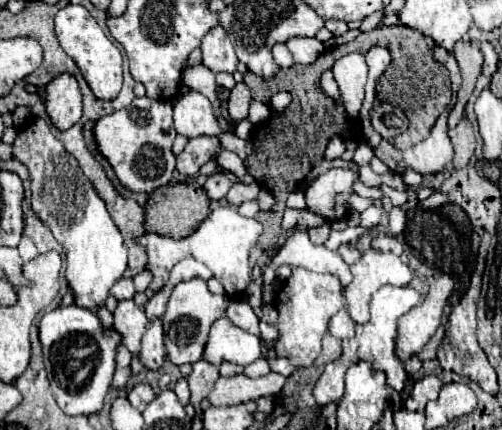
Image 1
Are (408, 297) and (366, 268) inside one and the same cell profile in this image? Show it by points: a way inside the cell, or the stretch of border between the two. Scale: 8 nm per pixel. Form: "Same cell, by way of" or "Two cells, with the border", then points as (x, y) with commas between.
Two cells, with the border (356, 331), (357, 325), (365, 325), (365, 323), (370, 321), (368, 306), (373, 295), (381, 287), (410, 285)

